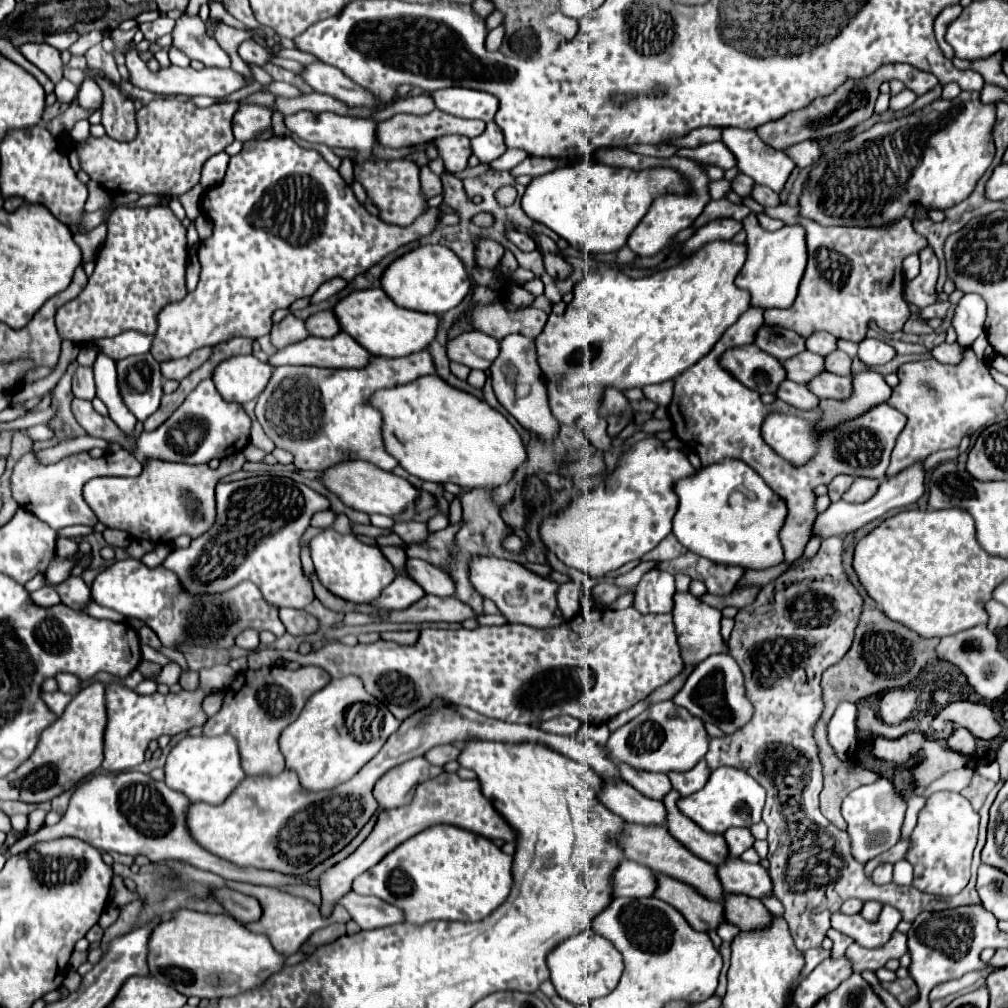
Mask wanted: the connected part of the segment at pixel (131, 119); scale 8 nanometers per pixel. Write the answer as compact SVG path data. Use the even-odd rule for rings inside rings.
M91 70L95 72L95 82L99 82L101 90L103 90L103 128L107 132L107 136L115 138L115 140L131 140L137 134L137 124L135 124L135 108L133 102L129 98L125 98L115 84L99 70Z

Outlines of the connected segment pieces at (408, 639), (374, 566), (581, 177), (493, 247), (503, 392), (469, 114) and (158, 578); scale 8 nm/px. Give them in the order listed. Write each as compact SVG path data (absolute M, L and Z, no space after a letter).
M381 632L381 640L393 640L397 644L413 646L419 640L419 632Z
M333 528L321 530L311 540L311 558L317 576L327 590L337 594L339 598L359 602L359 604L373 602L383 592L383 588L387 588L395 578L395 570L389 564L389 560L381 554L379 546L363 544L355 536L339 534Z
M577 162L533 178L521 198L521 208L531 220L551 228L571 247L585 254L609 254L627 244L629 234L647 214L655 194L681 194L683 190L683 180L669 168L635 172L601 162Z
M477 238L475 240L475 260L481 268L495 270L503 258L503 252L505 252L505 248L491 238Z
M511 334L511 336L503 338L499 344L501 344L499 356L495 358L495 362L489 368L497 400L507 408L509 414L513 414L517 418L517 422L523 428L537 432L543 440L553 440L553 436L557 434L559 422L555 420L555 416L549 410L547 386L545 386L545 378L537 364L533 340L525 338L521 334Z
M447 88L431 92L431 98L435 100L435 108L445 114L459 118L475 118L483 122L491 122L499 108L497 100L481 90Z
M125 558L95 578L91 594L97 604L113 608L125 618L143 620L159 636L161 644L169 648L175 648L175 642L187 642L187 646L223 650L235 646L235 638L249 628L257 632L269 630L275 636L285 634L285 626L279 620L279 608L267 604L253 582L241 582L223 594L207 594L207 598L195 598L195 594L187 594L187 590L179 586L175 572L163 566L149 568L141 560Z

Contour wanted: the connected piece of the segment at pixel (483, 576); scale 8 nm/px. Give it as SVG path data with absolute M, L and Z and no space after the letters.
M473 556L469 560L469 582L483 598L489 598L497 604L507 622L527 624L535 628L549 628L563 622L562 617L555 616L559 584L529 572L517 562L495 556Z

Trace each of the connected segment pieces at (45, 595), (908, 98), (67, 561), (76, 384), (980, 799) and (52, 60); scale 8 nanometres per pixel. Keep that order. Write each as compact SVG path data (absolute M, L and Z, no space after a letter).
M43 586L43 588L39 588L37 592L33 592L33 594L31 594L31 600L33 600L37 606L43 606L43 608L49 608L49 606L55 606L55 604L61 602L61 600L59 600L59 594L57 594L53 588L49 588L49 586Z
M901 90L899 94L895 94L895 96L891 96L891 108L893 110L903 110L903 108L907 108L907 106L911 106L913 102L915 102L915 94L911 92L911 90Z
M55 556L49 564L49 568L45 570L45 576L51 584L59 584L63 580L67 580L71 576L71 570L75 566L75 560L71 558L61 558L61 556Z
M79 366L73 378L73 396L81 400L93 400L95 398L95 382L93 382L93 370Z
M975 774L971 786L967 786L965 790L961 790L961 794L963 794L963 796L973 804L973 808L979 812L979 808L983 806L987 794L993 790L993 786L995 786L995 782L985 780L985 778L981 778L981 776Z
M23 44L21 54L35 64L53 84L63 78L63 62L57 48L49 44Z

